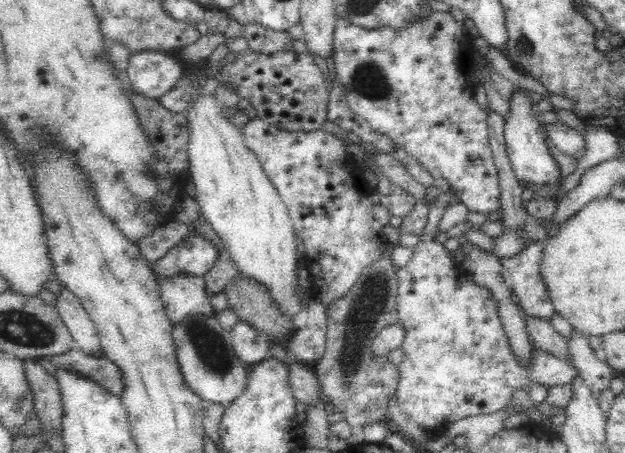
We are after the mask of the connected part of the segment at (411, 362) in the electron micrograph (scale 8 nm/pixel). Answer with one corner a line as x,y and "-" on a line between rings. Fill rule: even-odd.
449,188
446,192
442,192
434,198
433,204
429,206
428,222
423,230
422,241
415,247
413,247
413,258
409,260
409,264
405,268
401,268
396,272
396,279
398,282
398,291
396,296
396,311
397,311
397,325
405,331
405,336
403,337
401,343
401,350
403,353
402,361
398,364
397,369
399,373
399,382
396,386
396,399
401,412
407,414
407,418
411,422
415,422
419,428
425,430
432,428
439,428
439,430
445,430
450,424
453,424
455,420
461,420
461,418
467,418
468,416
479,416
481,414
493,414
498,410
501,410
513,396
515,390
522,388
523,390
529,390
531,386
535,384
540,384
541,386
546,386
546,388
552,386
559,386
564,384
569,384
573,378
578,373
578,370
568,361
563,358
559,359
555,355
542,351
541,349
533,346
530,350
530,359
526,365
521,365
521,361
517,359
517,355
513,353
511,349
511,341
505,333
505,327
501,321
501,316
499,314
499,305
491,293
491,289
487,286
478,285
476,282
471,281
469,278
465,278
465,274
457,270
455,266
455,260
453,261
451,253
444,247
443,244
433,241
435,236
434,230
438,225
439,220
443,216
445,208
451,205
456,199
458,199
459,194
453,189

